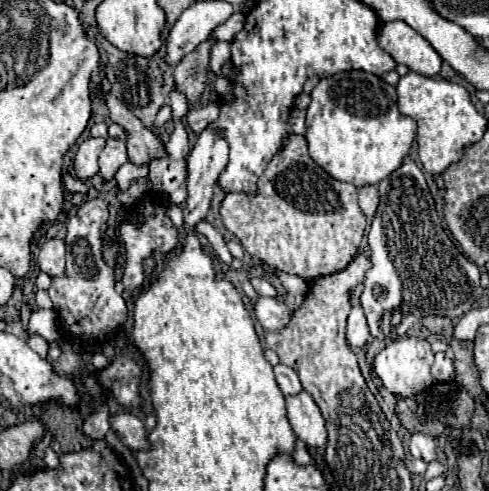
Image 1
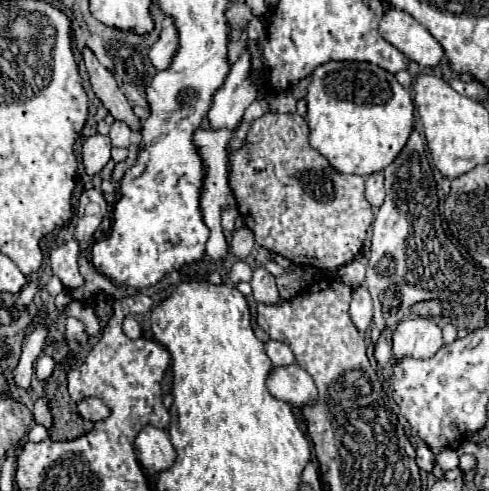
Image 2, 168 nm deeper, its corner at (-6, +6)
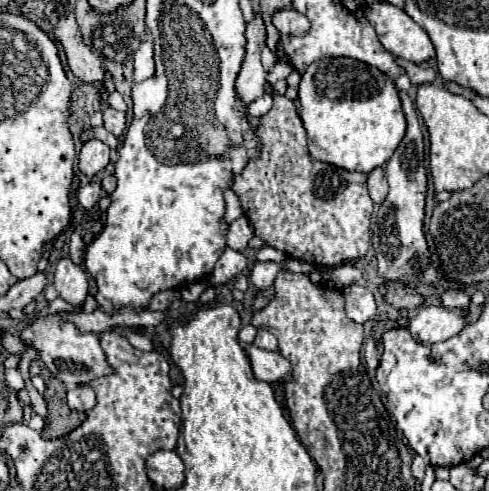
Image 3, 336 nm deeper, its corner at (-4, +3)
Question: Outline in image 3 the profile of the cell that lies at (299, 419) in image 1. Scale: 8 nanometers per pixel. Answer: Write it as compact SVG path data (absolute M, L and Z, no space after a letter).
M253 343L243 345L243 349L245 349L245 353L249 355L251 369L253 369L255 377L257 377L259 381L273 383L273 381L289 379L291 365L289 365L289 361L287 361L281 353L261 349L261 347L253 345Z

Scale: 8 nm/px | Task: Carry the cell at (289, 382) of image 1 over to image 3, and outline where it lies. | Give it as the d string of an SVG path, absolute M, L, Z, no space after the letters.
M259 329L257 331L257 337L253 341L257 347L261 349L269 349L269 351L277 351L277 339L275 335L271 335L267 329Z

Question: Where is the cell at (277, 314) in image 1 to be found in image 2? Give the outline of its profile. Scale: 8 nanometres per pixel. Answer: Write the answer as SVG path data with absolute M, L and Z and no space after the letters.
M257 268L253 272L251 288L253 288L253 300L257 304L281 304L283 302L275 286L275 276L271 276L265 268Z

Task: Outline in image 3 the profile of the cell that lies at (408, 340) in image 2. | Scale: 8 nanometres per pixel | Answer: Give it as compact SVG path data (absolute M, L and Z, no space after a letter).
M443 305L421 307L417 315L409 319L409 331L423 345L433 345L457 335L469 323L469 313L463 309L447 309Z

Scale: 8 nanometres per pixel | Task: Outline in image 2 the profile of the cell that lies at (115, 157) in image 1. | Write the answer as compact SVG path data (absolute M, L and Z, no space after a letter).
M113 122L111 126L111 132L109 132L109 138L111 138L111 146L115 148L129 148L131 144L131 130L125 122Z

